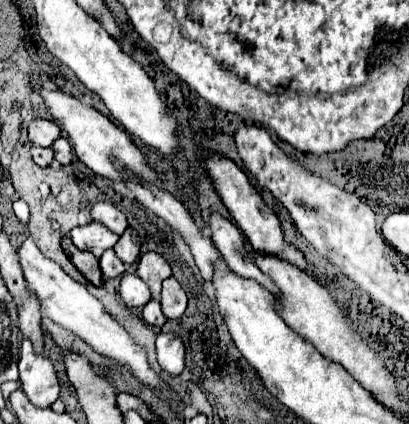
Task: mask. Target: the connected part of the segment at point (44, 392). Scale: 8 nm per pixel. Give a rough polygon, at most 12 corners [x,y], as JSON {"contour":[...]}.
{"contour":[[29,338],[21,344],[19,380],[35,406],[59,398],[59,376]]}

